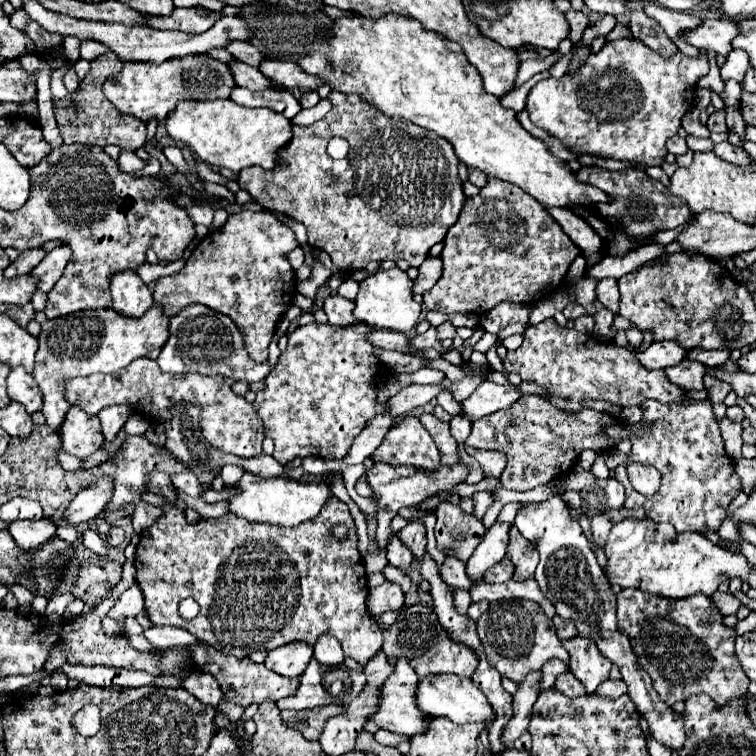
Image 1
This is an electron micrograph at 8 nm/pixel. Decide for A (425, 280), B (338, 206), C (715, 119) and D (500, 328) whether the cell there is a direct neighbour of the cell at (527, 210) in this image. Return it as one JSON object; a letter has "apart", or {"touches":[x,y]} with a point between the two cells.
{"A":{"touches":[437,279]},"B":{"touches":[456,220]},"C":"apart","D":{"touches":[503,301]}}

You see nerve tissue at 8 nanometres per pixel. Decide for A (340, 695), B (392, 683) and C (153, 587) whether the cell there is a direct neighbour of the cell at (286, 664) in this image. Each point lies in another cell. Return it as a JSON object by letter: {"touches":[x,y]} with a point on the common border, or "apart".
{"A":{"touches":[305,669]},"B":"apart","C":{"touches":[291,641]}}

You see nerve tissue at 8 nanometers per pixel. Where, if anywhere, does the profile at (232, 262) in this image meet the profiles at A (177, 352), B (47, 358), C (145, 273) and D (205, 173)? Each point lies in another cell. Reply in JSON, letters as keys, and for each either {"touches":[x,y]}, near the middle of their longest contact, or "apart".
{"A":{"touches":[228,317]},"B":{"touches":[161,310]},"C":{"touches":[174,272]},"D":"apart"}

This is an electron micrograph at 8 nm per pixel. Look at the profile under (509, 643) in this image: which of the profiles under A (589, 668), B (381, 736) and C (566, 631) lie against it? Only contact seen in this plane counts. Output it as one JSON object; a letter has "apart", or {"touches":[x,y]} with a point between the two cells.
{"A":{"touches":[567,652]},"B":"apart","C":{"touches":[555,630]}}

